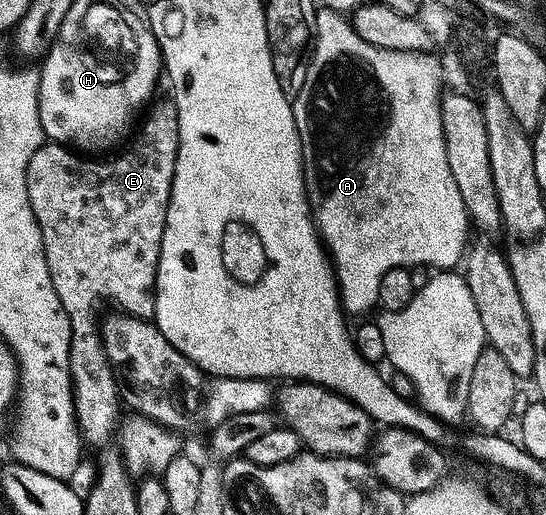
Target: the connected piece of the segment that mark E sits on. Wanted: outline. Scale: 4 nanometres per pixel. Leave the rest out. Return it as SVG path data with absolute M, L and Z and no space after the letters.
M172 99L158 101L147 110L148 118L146 113L144 126L143 121L139 126L141 129L136 137L136 146L129 153L121 152L116 155L121 157L104 161L108 159L89 159L67 145L45 143L34 159L30 159L28 168L30 207L42 231L50 279L54 279L54 291L58 291L58 299L62 299L62 307L72 324L70 367L72 388L76 395L76 424L80 427L85 446L92 448L93 445L96 449L111 443L122 421L122 385L104 350L98 317L96 321L96 307L103 301L109 301L116 305L112 307L130 317L152 321L156 315L156 280L180 150L180 113L176 109L176 102Z

